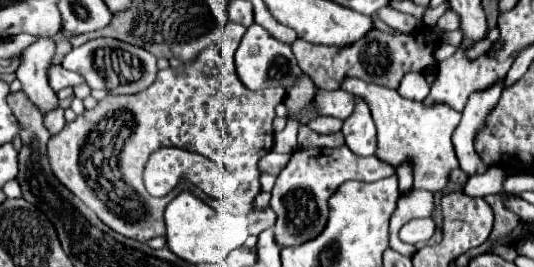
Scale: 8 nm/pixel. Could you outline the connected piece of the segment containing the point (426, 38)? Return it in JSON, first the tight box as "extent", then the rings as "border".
{"extent":[292,28,438,90],"border":[[[372,28],[364,38],[344,48],[310,44],[306,40],[296,38],[292,42],[292,52],[298,60],[298,66],[310,76],[310,80],[320,90],[338,90],[342,80],[348,76],[396,90],[404,74],[426,72],[430,66],[438,64],[438,60],[434,58],[436,46],[438,46],[438,40],[432,38],[428,28],[418,28],[412,34],[400,34],[400,32],[392,34],[392,32],[382,32],[378,28]]]}

